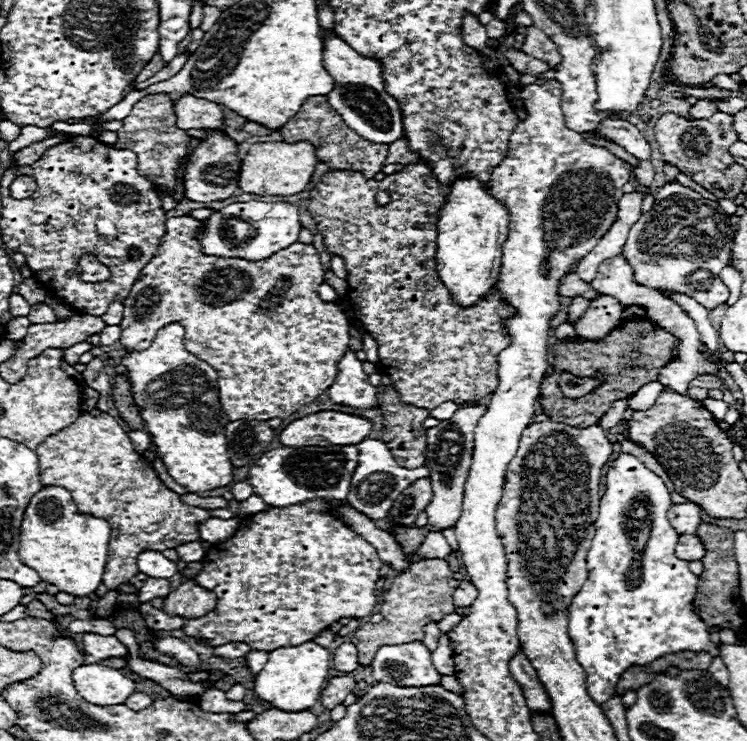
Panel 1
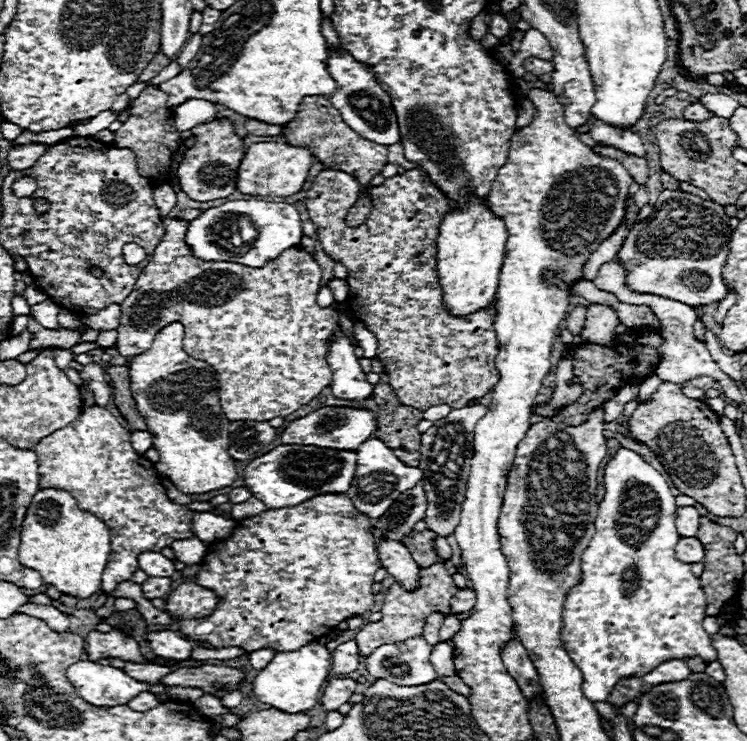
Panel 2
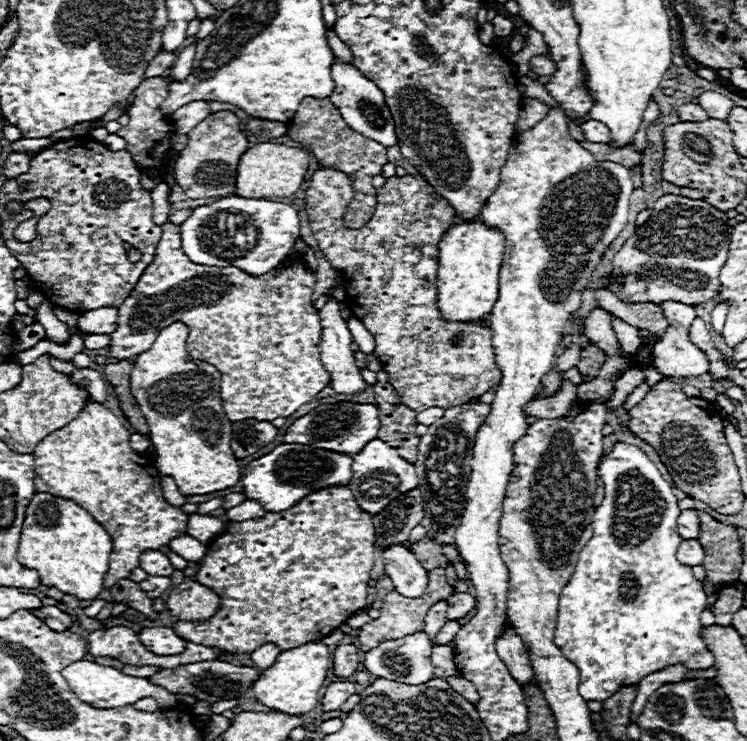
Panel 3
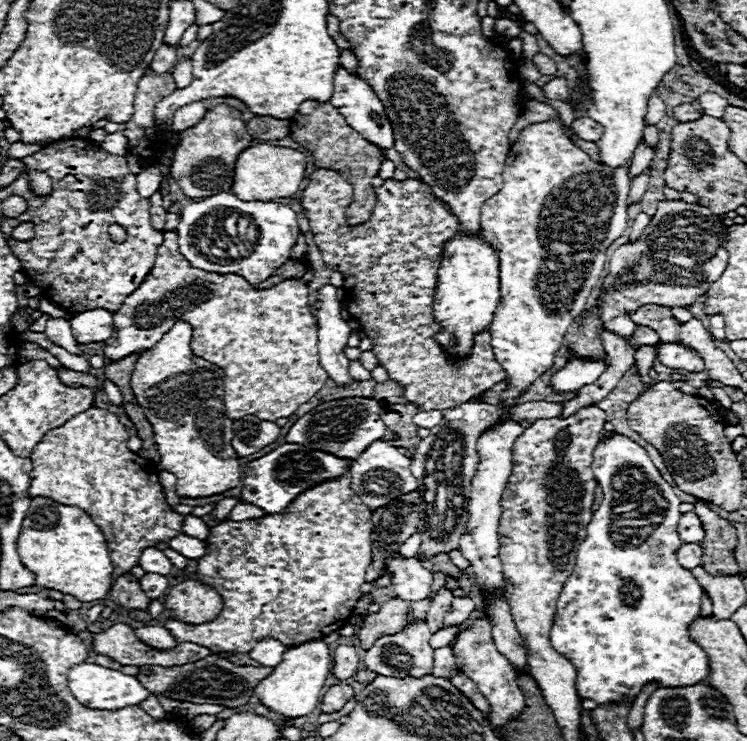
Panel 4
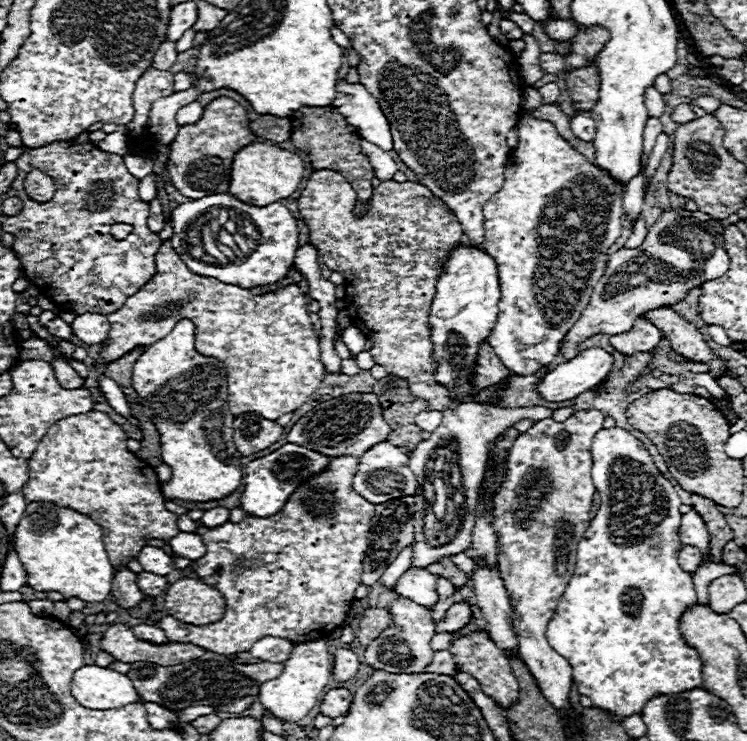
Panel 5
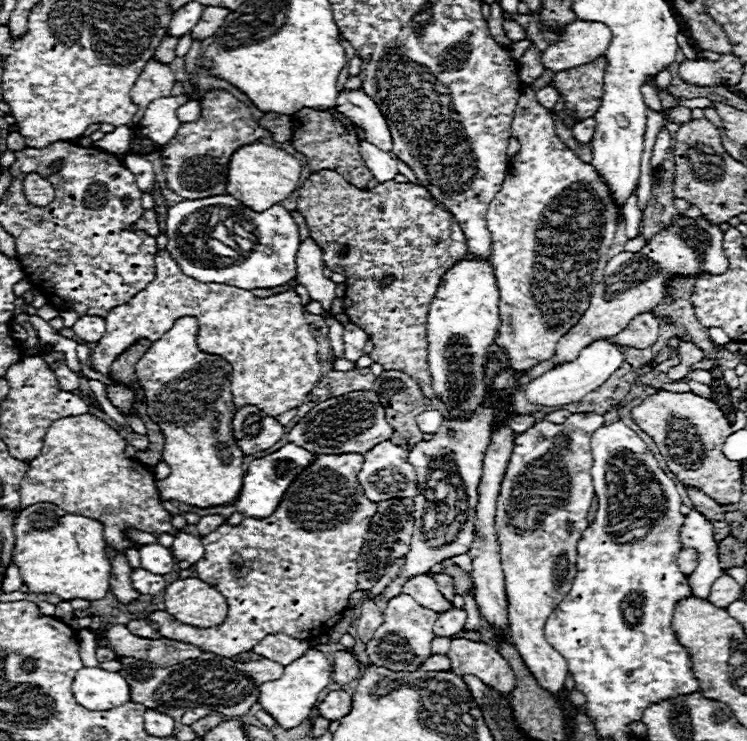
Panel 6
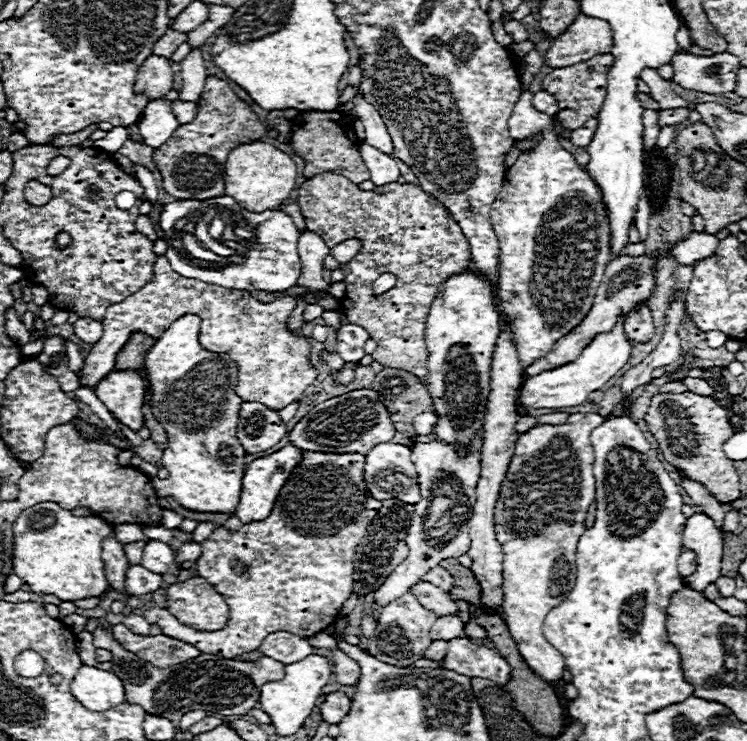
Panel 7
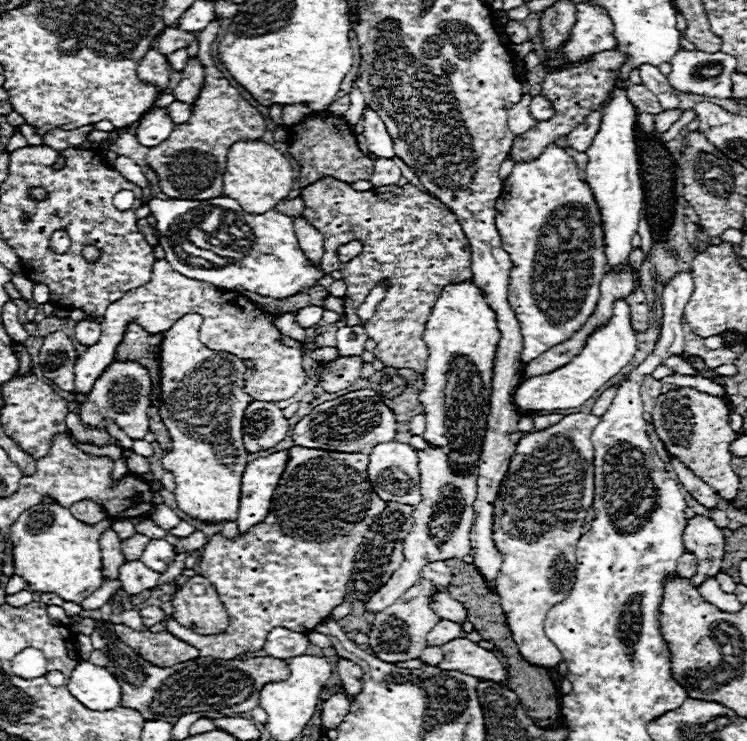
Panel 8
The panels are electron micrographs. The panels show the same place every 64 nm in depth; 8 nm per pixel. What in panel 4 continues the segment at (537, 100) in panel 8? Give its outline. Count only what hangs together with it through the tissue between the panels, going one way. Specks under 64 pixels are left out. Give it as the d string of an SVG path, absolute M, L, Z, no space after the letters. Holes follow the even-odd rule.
M556 78L556 80L548 82L546 86L542 86L542 92L544 92L546 98L552 98L552 100L566 100L566 98L568 98L566 80L564 80L564 78Z

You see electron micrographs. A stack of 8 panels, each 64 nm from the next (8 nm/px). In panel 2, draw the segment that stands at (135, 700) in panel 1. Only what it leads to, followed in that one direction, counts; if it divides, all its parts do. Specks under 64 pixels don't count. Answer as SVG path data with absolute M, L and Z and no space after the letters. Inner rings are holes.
M144 692L144 694L136 696L134 700L130 700L128 706L130 706L132 710L150 710L150 708L156 708L156 706L158 706L158 700L156 700L156 696L152 696L150 692Z

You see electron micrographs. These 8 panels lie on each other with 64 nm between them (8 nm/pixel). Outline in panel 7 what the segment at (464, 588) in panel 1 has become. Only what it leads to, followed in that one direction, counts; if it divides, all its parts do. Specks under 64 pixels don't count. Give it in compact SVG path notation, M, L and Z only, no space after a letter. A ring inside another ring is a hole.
M440 616L430 630L432 640L452 640L464 636L464 624L460 616Z

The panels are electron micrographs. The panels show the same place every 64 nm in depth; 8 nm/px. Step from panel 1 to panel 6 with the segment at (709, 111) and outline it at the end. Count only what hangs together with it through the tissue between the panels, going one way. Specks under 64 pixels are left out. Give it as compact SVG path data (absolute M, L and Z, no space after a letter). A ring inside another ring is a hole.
M684 106L670 108L666 110L666 114L668 114L668 122L674 122L674 124L684 124L690 120L690 108L684 108Z

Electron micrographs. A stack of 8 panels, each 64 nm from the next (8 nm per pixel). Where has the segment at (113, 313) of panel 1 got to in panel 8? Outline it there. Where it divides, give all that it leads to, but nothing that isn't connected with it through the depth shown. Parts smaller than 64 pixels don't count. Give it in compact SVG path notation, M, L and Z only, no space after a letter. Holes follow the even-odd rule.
M88 320L76 324L76 340L78 340L80 344L92 346L92 344L98 342L98 338L100 338L100 324L88 322Z

